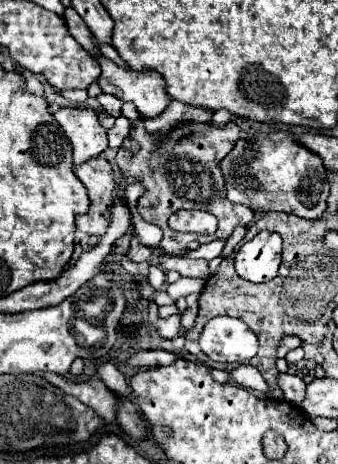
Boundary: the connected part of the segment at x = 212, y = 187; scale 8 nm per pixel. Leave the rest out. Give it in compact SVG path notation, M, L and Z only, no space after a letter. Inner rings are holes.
M143 119L133 123L131 139L139 141L141 151L133 157L129 149L119 149L117 165L125 177L141 177L141 183L147 187L143 197L137 203L141 217L147 223L159 225L163 229L161 249L167 255L179 255L187 247L189 241L211 243L217 239L229 239L237 225L249 225L253 221L253 211L241 203L231 203L225 193L225 179L221 173L221 159L235 147L241 139L241 129L235 123L227 127L215 127L213 123L201 123L195 133L193 131L175 131L163 139L159 147L155 147L155 135L143 129ZM179 209L205 209L219 219L219 227L213 235L195 235L195 233L177 233L167 227L167 219L171 213Z

